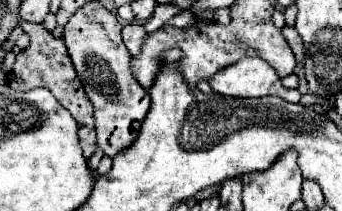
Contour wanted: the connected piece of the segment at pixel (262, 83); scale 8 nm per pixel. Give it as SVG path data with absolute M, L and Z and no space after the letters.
M240 59L236 65L230 65L220 71L220 75L210 79L210 85L216 93L228 97L266 97L278 95L286 101L298 103L300 91L288 89L282 85L282 79L264 59Z

